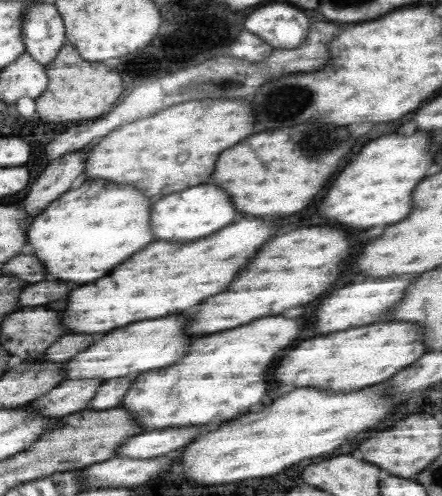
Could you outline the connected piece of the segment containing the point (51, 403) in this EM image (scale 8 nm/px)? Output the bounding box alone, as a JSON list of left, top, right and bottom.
[30,380,102,418]

